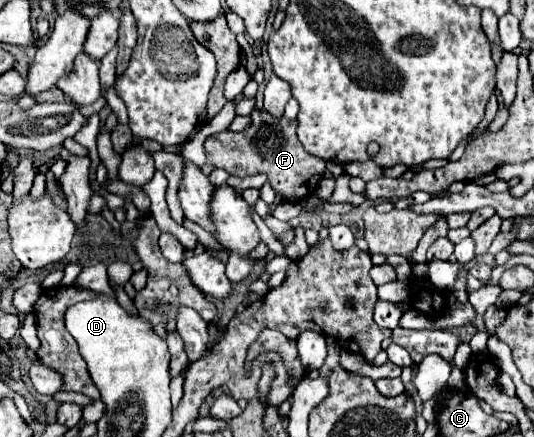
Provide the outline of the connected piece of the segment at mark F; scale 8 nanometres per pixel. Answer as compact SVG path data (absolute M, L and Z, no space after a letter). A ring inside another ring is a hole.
M255 109L251 117L253 117L253 125L241 133L221 131L207 137L205 141L207 163L221 167L235 177L265 173L273 189L281 193L283 199L287 201L301 201L303 197L309 197L311 179L315 177L315 185L321 181L325 171L325 161L309 155L303 149L303 145L295 135L297 121L289 121L285 117L275 119L267 111L259 111L259 109Z

